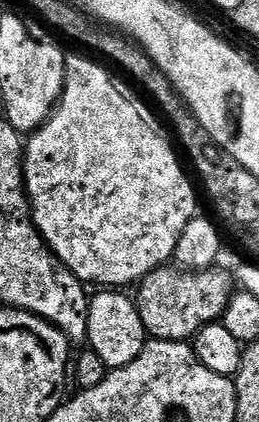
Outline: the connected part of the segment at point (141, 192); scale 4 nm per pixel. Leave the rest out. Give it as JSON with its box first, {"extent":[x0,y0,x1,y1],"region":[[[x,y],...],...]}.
{"extent":[24,55,198,289],"region":[[[70,55],[65,60],[65,75],[63,77],[62,96],[54,105],[46,122],[42,124],[25,140],[24,149],[29,154],[27,170],[29,171],[30,192],[34,197],[37,210],[38,224],[41,224],[43,241],[53,251],[55,257],[66,266],[83,284],[99,283],[102,289],[126,289],[126,286],[137,284],[148,273],[163,266],[173,256],[180,240],[181,231],[188,225],[190,219],[195,218],[198,199],[194,196],[194,187],[182,168],[176,152],[170,148],[170,143],[154,128],[146,107],[118,79],[113,79],[104,68],[82,55]]]}

